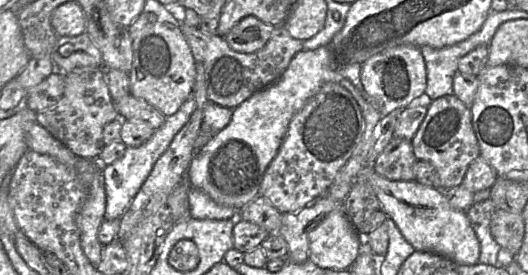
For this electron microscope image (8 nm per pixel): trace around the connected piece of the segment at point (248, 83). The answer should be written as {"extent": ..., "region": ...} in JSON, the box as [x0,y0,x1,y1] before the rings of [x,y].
{"extent":[181,22,303,109],"region":[[[181,22],[181,30],[191,48],[196,64],[202,66],[206,81],[207,98],[221,107],[235,109],[253,94],[276,82],[289,66],[293,57],[303,50],[303,41],[290,36],[284,25],[274,27],[267,43],[254,53],[234,51],[218,34],[206,35],[199,27]]]}

